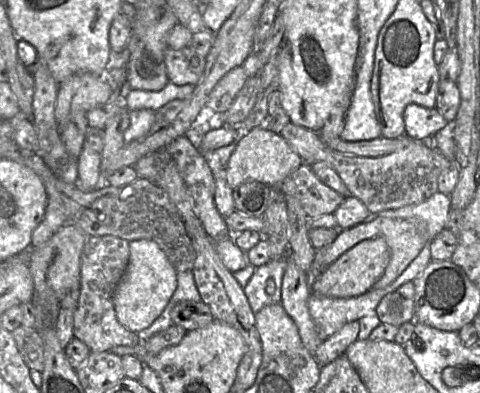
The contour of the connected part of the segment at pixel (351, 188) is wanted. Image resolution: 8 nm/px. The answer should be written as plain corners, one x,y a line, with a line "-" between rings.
291,122
281,130
279,135
284,138
290,147
298,154
303,162
302,164
310,166
314,163
324,162
333,168
347,187
350,195
358,198
367,207
370,213
398,209
425,201
438,191
438,177
442,170
450,163
449,159
433,148
433,139
411,140
403,149
381,157
360,157
331,150
321,140
318,132
296,126

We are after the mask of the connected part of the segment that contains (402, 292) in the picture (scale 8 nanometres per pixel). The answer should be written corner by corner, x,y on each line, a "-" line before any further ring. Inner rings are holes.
407,282
382,298
375,313
382,324
400,327
415,320
415,285

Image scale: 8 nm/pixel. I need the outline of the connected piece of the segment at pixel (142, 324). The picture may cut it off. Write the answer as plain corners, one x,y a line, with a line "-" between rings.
151,240
129,242
130,256
126,271
113,292
118,321
132,332
150,327
162,314
177,288
178,272
161,248

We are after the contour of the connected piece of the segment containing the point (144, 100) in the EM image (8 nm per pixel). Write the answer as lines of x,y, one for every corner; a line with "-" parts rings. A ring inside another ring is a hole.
169,82
160,91
130,90
126,97
128,110
153,110
157,112
173,100
186,99
192,95
195,85
178,86

